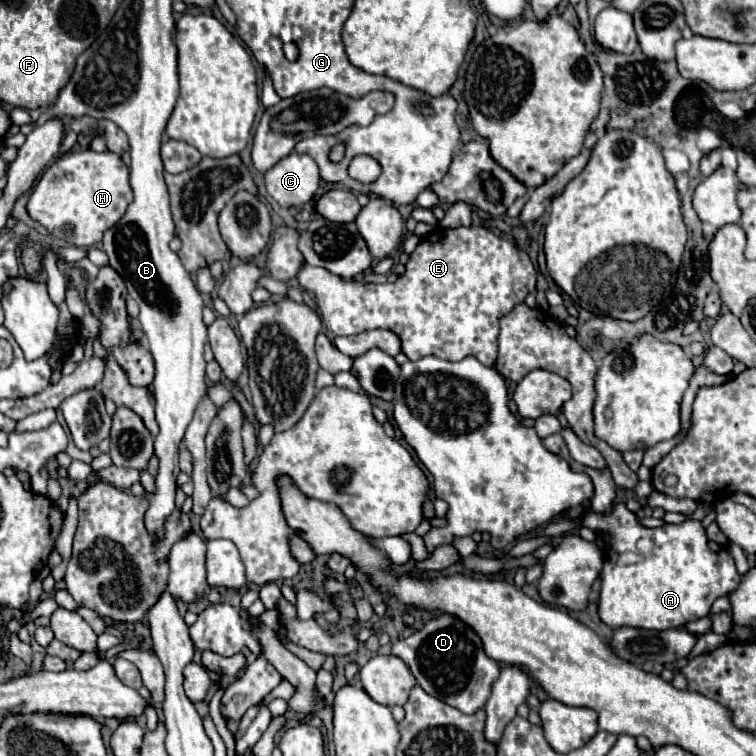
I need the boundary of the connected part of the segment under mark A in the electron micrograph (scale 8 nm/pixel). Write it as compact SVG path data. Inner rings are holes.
M618 502L608 514L586 512L582 524L608 538L606 560L600 572L602 590L598 616L610 628L632 626L660 632L682 628L688 622L708 616L716 598L726 596L740 586L734 558L724 546L708 540L706 530L698 520L662 526L670 530L652 530L642 526L638 516L630 512L626 504ZM640 540L652 542L646 552L638 550Z

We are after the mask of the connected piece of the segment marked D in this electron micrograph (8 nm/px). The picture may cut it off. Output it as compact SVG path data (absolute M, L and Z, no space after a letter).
M438 614L408 638L394 642L392 654L408 664L426 694L440 698L464 714L474 714L486 704L492 682L500 674L500 664L486 656L480 636L452 614Z

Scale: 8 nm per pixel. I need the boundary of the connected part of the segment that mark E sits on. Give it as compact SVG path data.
M438 226L420 240L416 250L410 254L406 272L392 284L364 284L358 280L344 280L324 268L308 264L304 264L298 272L298 284L316 296L322 322L336 336L386 328L400 336L402 352L410 360L420 360L424 356L436 356L442 360L476 356L482 364L494 366L498 356L498 322L516 304L524 302L529 293L536 291L536 270L528 254L522 252L512 240L500 238L484 226L454 230Z

